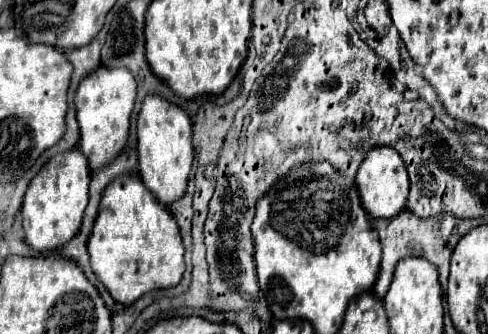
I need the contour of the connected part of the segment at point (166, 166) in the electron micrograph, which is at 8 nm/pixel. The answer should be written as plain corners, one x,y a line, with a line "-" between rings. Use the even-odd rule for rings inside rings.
150,94
144,100
136,120
138,168
144,186
164,206
176,202
186,192
188,174
194,162
194,148
192,148
190,134
192,134
192,120
180,106
168,102
158,94

